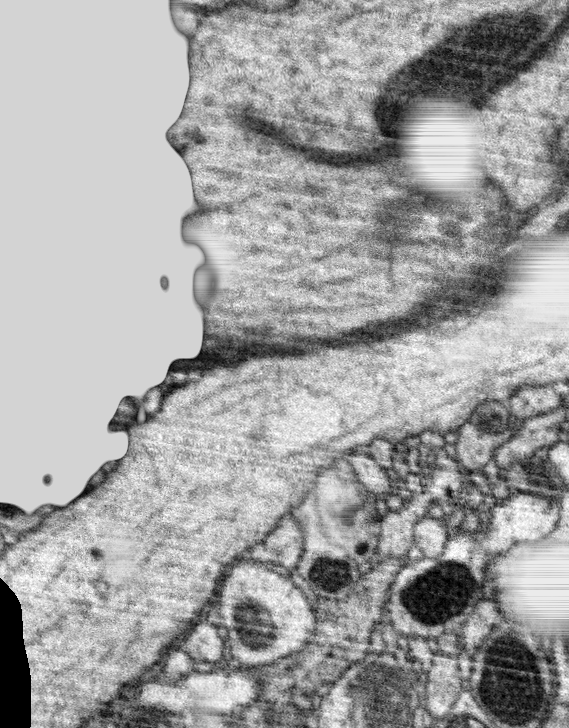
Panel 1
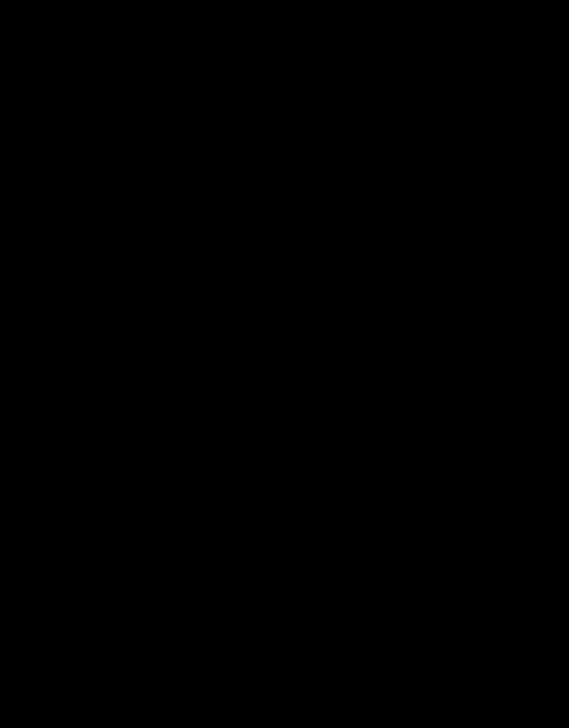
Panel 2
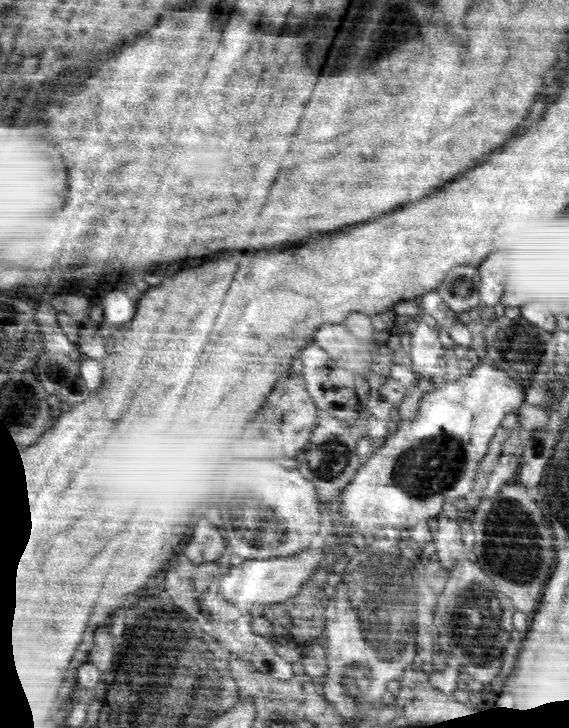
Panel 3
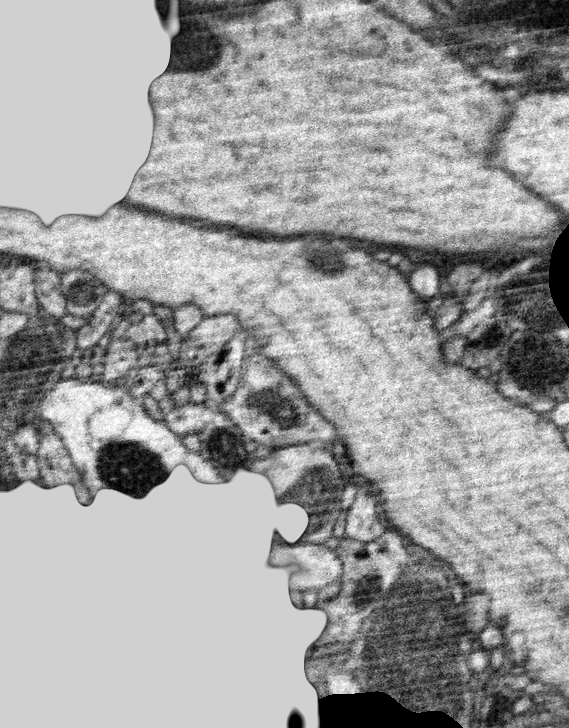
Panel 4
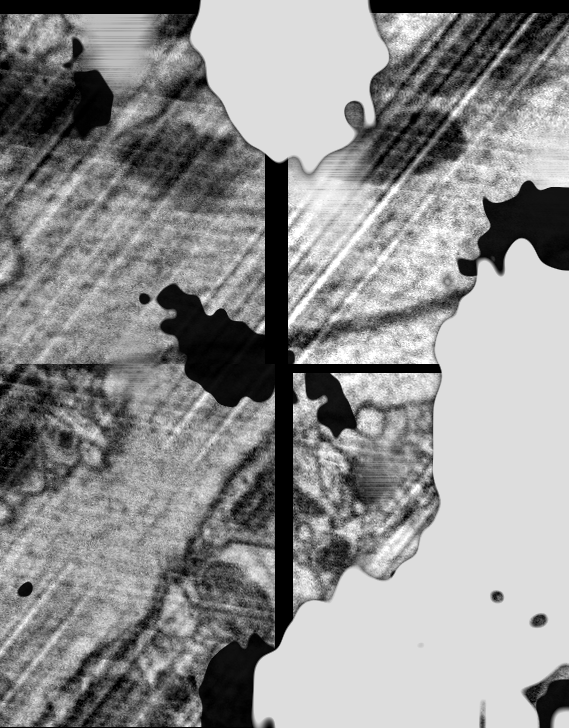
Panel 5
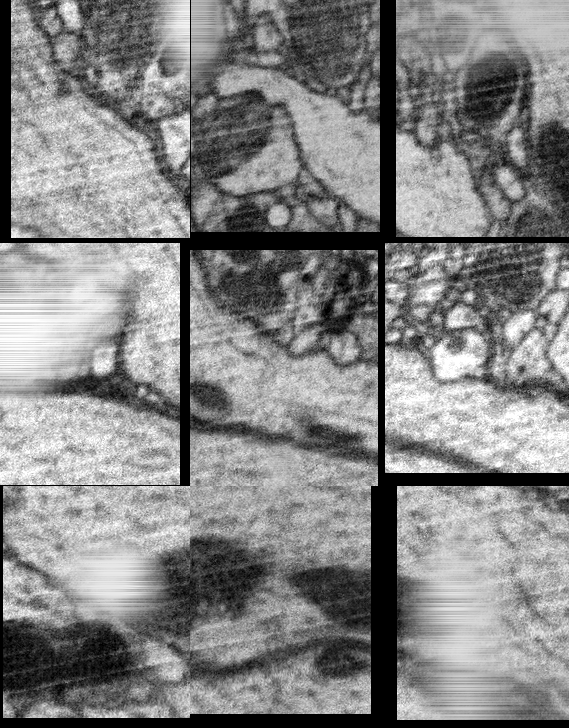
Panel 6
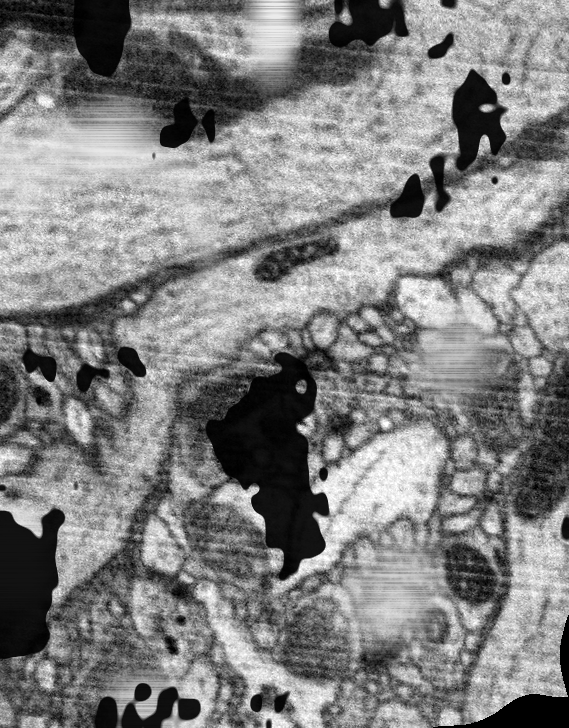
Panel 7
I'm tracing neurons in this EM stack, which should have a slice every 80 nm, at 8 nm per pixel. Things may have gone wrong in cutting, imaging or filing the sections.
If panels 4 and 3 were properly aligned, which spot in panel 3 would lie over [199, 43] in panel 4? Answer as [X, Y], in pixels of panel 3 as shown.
[318, 49]

